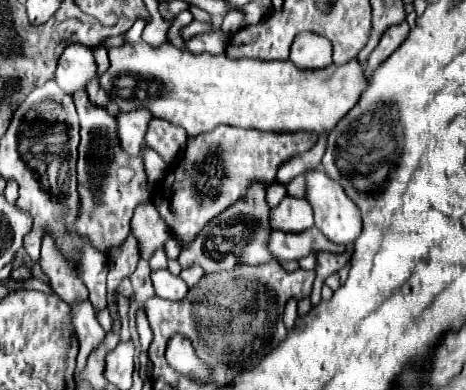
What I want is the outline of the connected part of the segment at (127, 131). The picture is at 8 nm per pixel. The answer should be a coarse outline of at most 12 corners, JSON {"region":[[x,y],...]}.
{"region":[[144,109],[116,115],[120,147],[140,155],[152,115]]}

